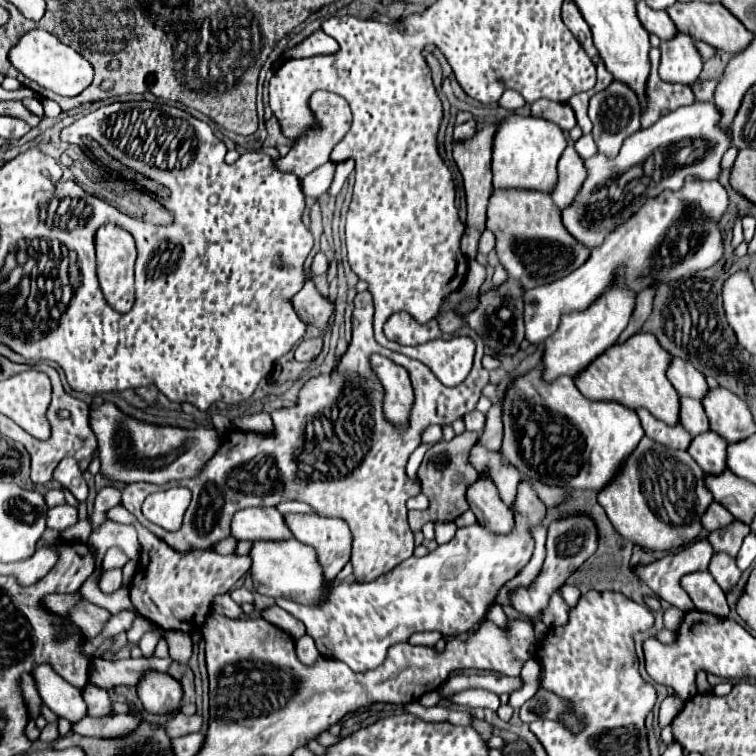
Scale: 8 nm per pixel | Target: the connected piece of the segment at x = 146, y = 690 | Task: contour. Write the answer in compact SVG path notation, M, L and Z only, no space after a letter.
M150 670L150 674L142 674L142 682L138 682L138 698L146 712L150 714L170 714L178 708L182 698L182 686L170 674L162 674Z

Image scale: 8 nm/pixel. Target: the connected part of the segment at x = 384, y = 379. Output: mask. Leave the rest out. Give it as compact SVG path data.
M374 354L370 358L374 372L378 374L386 394L384 394L384 416L394 422L396 426L406 426L408 414L414 402L414 390L408 378L408 372L394 364L392 360Z

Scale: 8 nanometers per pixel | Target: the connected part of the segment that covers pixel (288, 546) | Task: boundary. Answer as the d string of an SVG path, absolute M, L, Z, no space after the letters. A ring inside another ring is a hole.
M288 538L288 540L258 540L252 544L250 548L250 576L254 582L256 592L272 596L272 598L290 598L294 602L304 602L304 604L318 604L318 600L324 598L324 578L322 578L322 568L318 566L316 560L316 552L298 542L296 538Z

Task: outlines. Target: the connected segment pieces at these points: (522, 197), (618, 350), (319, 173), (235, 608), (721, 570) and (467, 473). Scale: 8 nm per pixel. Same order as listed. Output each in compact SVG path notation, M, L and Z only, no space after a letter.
M494 190L488 204L486 228L496 236L496 252L498 252L500 264L506 268L508 276L518 280L526 290L544 286L558 278L568 276L578 266L582 266L582 262L586 262L586 258L590 256L590 250L580 242L576 242L564 228L560 210L558 206L554 206L552 198L538 190Z
M638 332L626 342L610 346L610 350L606 350L606 354L600 354L596 362L590 362L590 366L586 366L586 374L582 374L582 378L574 378L574 382L578 390L590 400L612 400L630 406L632 410L642 406L650 410L650 414L658 420L674 426L678 424L680 398L666 378L668 366L670 354L666 354L666 350L658 346L654 334Z
M326 162L324 166L320 166L318 170L310 172L304 180L302 180L302 190L306 196L312 196L312 198L318 198L320 194L328 192L332 180L334 180L334 170L336 170L336 164L334 162Z
M220 594L218 598L214 598L214 612L218 614L224 614L224 616L230 616L230 618L246 618L240 604L236 604L230 594Z
M714 554L714 558L710 560L710 566L708 566L708 572L714 576L714 580L720 584L720 588L724 592L728 592L740 578L740 570L734 562L734 558L730 558L728 554Z
M462 432L458 436L454 436L450 442L440 440L432 450L426 452L420 468L418 468L418 478L422 482L422 492L428 496L430 506L424 512L410 512L410 528L414 532L422 530L422 526L426 522L452 522L456 520L460 514L464 514L468 510L468 502L466 502L466 488L478 480L478 472L474 470L474 466L470 466L468 462L468 452L474 446L474 442L478 440L476 432Z

